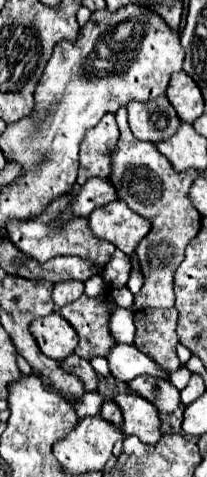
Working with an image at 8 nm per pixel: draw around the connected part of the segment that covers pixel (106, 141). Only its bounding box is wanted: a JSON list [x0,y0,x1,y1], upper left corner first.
[77,116,119,186]

